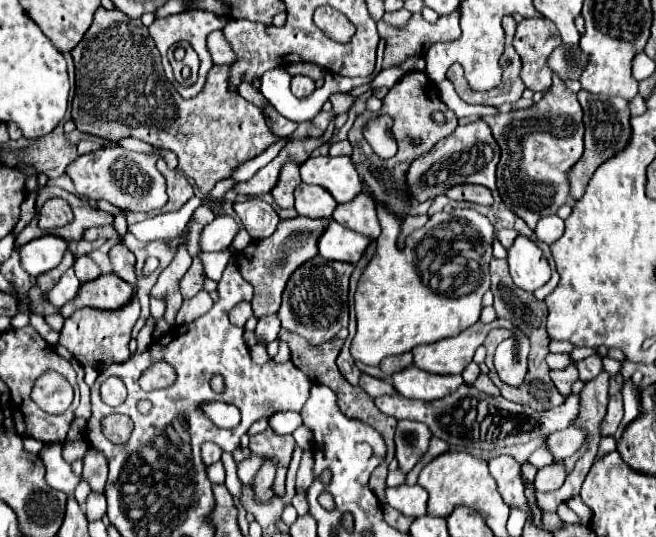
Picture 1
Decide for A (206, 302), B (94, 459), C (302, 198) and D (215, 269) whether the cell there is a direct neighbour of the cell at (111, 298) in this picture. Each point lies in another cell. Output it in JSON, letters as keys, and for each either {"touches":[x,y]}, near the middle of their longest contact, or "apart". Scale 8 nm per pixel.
{"A":"apart","B":"apart","C":"apart","D":"apart"}

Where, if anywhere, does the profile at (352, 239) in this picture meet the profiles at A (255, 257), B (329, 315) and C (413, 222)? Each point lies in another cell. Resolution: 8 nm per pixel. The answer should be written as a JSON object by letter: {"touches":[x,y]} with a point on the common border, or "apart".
{"A":{"touches":[320,237]},"B":{"touches":[335,260]},"C":"apart"}

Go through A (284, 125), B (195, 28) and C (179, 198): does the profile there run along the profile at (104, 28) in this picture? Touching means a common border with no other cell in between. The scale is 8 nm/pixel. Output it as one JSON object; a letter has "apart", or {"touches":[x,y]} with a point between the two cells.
{"A":{"touches":[267,125]},"B":{"touches":[194,95]},"C":{"touches":[184,173]}}

